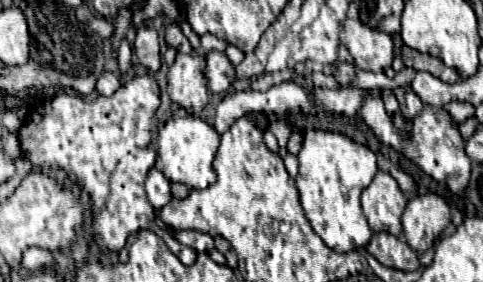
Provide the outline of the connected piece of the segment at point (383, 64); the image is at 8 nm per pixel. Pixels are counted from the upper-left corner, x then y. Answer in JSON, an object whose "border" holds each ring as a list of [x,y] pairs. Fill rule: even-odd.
{"border":[[[348,17],[346,23],[342,25],[340,39],[348,47],[358,69],[378,73],[392,65],[394,43],[390,35],[374,31],[358,23],[358,19]]]}

